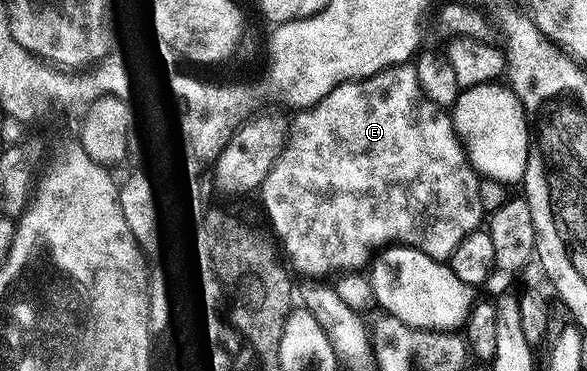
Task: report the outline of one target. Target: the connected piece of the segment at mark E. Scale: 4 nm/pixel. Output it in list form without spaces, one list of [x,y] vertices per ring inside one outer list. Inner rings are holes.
[[[393,64],[391,68],[385,68],[382,72],[376,72],[363,80],[350,80],[347,84],[337,84],[320,102],[316,102],[311,108],[303,108],[297,113],[294,125],[289,125],[285,144],[282,145],[282,153],[276,158],[268,178],[260,189],[262,202],[266,206],[266,212],[270,215],[277,239],[288,256],[294,252],[290,260],[298,260],[295,273],[306,278],[330,278],[339,274],[354,274],[365,269],[373,261],[376,254],[383,248],[391,246],[405,246],[418,248],[424,254],[432,258],[446,262],[449,261],[452,250],[460,246],[460,242],[469,232],[479,231],[484,213],[480,206],[480,176],[474,171],[474,166],[466,156],[466,150],[458,141],[458,132],[454,128],[451,113],[441,108],[436,102],[432,102],[424,94],[420,86],[420,78],[416,74],[414,64]]]

